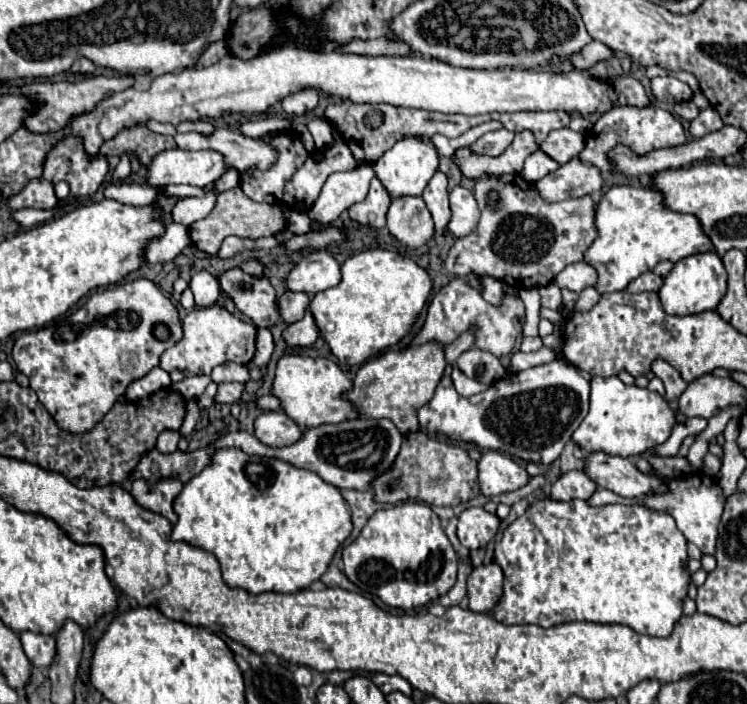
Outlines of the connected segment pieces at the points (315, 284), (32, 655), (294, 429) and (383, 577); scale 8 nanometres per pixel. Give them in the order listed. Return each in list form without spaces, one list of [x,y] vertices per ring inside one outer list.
[[[327,251],[305,253],[287,275],[287,287],[307,295],[325,291],[337,281],[341,281],[341,267]]]
[[[25,631],[19,635],[29,661],[35,667],[49,667],[55,661],[55,637]]]
[[[265,411],[255,423],[255,437],[267,447],[285,447],[301,437],[301,429],[283,411]]]
[[[406,501],[377,511],[361,535],[343,549],[343,563],[347,579],[361,591],[377,595],[389,607],[413,609],[427,605],[453,587],[459,559],[431,507]]]

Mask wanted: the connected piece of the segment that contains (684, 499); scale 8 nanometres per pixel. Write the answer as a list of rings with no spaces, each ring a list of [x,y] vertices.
[[[693,473],[693,475],[681,477],[681,479],[673,479],[667,485],[669,485],[669,491],[667,493],[653,495],[653,497],[643,497],[643,499],[625,499],[625,497],[617,497],[613,491],[597,489],[587,503],[589,505],[609,505],[609,503],[643,505],[643,507],[653,509],[653,511],[669,513],[675,519],[677,529],[685,535],[687,541],[695,543],[703,553],[713,555],[715,541],[717,541],[717,527],[719,527],[721,513],[723,513],[723,505],[725,505],[725,497],[723,497],[721,487],[715,483],[713,477],[709,477],[705,473]]]

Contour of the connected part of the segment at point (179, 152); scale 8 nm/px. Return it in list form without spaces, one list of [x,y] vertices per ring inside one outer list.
[[[169,149],[159,153],[149,169],[147,181],[153,187],[159,185],[197,185],[207,187],[225,171],[225,159],[221,153],[213,149],[203,151],[183,151],[183,149]]]

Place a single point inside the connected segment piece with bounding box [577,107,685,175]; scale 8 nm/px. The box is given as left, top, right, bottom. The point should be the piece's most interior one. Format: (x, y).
(643, 128)

